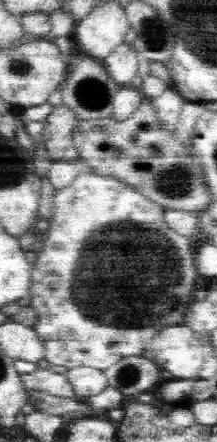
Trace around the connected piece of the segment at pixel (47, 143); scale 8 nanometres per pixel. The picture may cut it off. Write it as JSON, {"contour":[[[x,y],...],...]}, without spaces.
{"contour":[[[63,102],[54,106],[50,116],[43,121],[40,137],[52,162],[83,162],[72,142],[74,128],[78,126],[79,121]]]}

